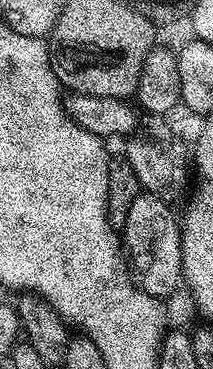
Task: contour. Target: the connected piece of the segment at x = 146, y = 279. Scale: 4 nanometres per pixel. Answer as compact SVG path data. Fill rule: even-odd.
M143 191L131 205L127 221L121 228L122 244L129 258L130 275L137 287L156 299L167 299L181 287L181 228L174 208L152 193Z

